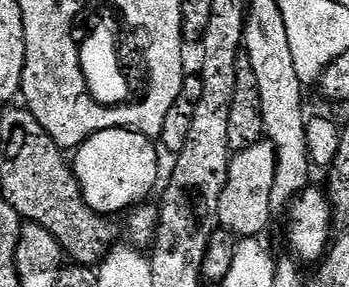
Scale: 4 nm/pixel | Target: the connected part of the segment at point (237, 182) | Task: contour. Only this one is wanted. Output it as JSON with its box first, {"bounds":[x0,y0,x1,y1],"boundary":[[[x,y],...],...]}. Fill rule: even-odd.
{"bounds":[217,139,277,238],"boundary":[[[262,139],[259,143],[261,149],[253,146],[234,152],[229,162],[227,187],[223,187],[223,195],[219,195],[219,215],[217,216],[220,228],[230,229],[238,238],[260,238],[261,232],[269,225],[274,216],[271,211],[271,192],[269,181],[275,183],[275,167],[277,166],[277,153],[269,153],[269,140]]]}

